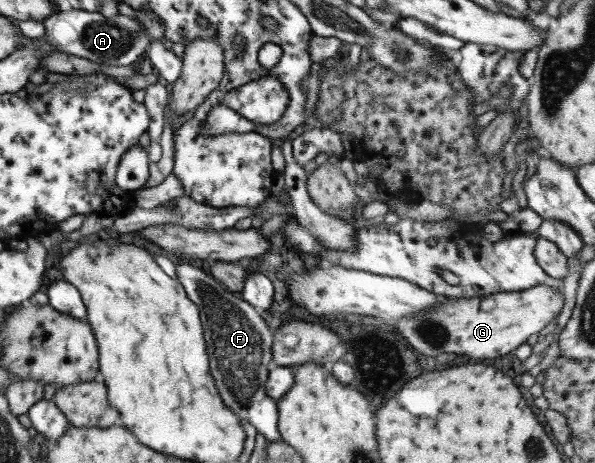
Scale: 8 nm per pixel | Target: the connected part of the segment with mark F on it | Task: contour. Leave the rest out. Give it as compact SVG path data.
M178 257L174 264L176 279L181 283L187 298L197 305L203 327L203 340L209 362L210 376L223 403L240 419L250 423L268 442L279 442L281 435L276 428L277 404L265 394L267 365L271 361L273 334L261 319L260 312L239 295L228 291L210 274L201 270L191 260Z

